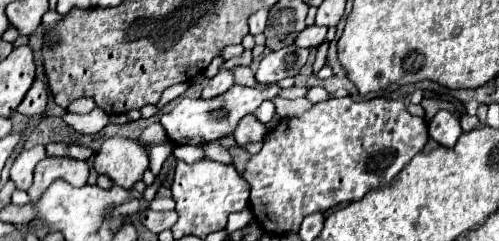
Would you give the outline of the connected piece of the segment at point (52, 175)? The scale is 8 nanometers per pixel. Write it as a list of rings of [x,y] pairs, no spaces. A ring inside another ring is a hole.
[[[46,156],[42,162],[38,162],[34,170],[34,184],[28,190],[30,200],[38,200],[42,192],[50,186],[50,182],[56,178],[62,178],[72,186],[84,186],[88,180],[88,164],[72,158]]]

